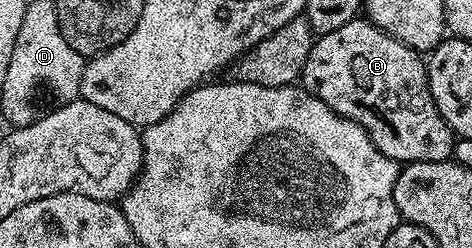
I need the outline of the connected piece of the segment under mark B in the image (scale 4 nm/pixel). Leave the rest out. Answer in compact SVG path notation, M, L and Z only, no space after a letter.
M364 18L349 21L341 25L341 29L333 29L333 33L325 33L312 42L301 76L301 86L313 97L325 101L325 105L332 107L338 115L361 124L375 148L396 164L445 163L452 158L456 136L441 117L429 93L427 65L420 52L386 35Z

